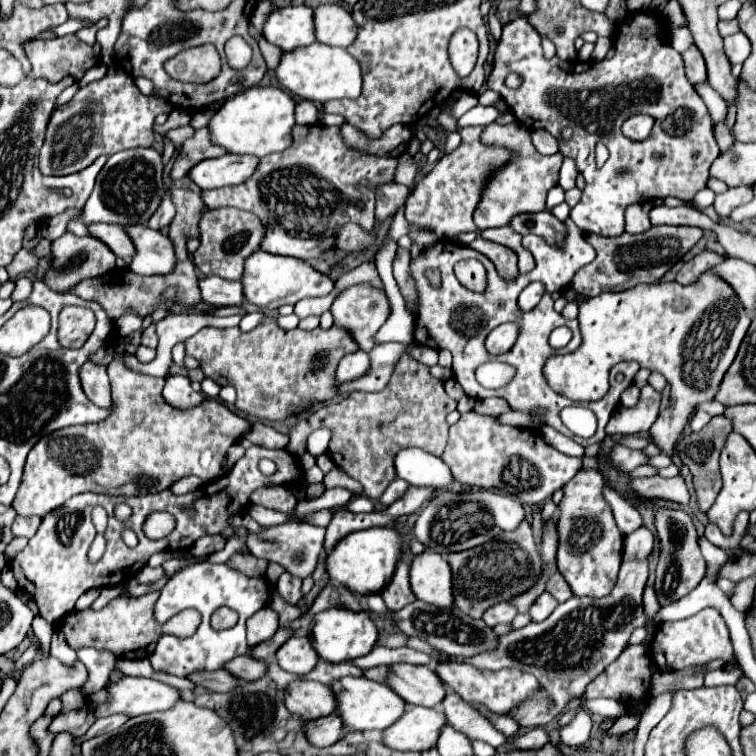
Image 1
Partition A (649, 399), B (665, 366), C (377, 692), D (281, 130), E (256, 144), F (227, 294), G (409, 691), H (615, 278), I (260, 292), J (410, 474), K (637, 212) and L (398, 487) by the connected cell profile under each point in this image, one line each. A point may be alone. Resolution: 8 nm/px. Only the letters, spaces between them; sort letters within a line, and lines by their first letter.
A
B
C
D E
F
G
H
I
J
K
L

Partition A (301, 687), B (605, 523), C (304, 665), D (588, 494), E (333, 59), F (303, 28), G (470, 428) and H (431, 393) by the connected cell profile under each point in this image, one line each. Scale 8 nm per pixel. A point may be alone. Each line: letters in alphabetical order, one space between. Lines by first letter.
A
B D
C
E
F
G
H

